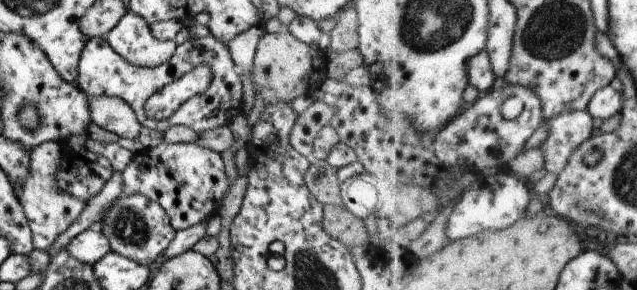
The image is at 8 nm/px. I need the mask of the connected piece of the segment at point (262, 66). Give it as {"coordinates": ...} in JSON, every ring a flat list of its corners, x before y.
{"coordinates":[[291,32,266,33,256,47,252,79,257,93,265,98,266,105,275,102,289,102,305,96,311,89,313,75,318,65,316,48,297,39]]}

